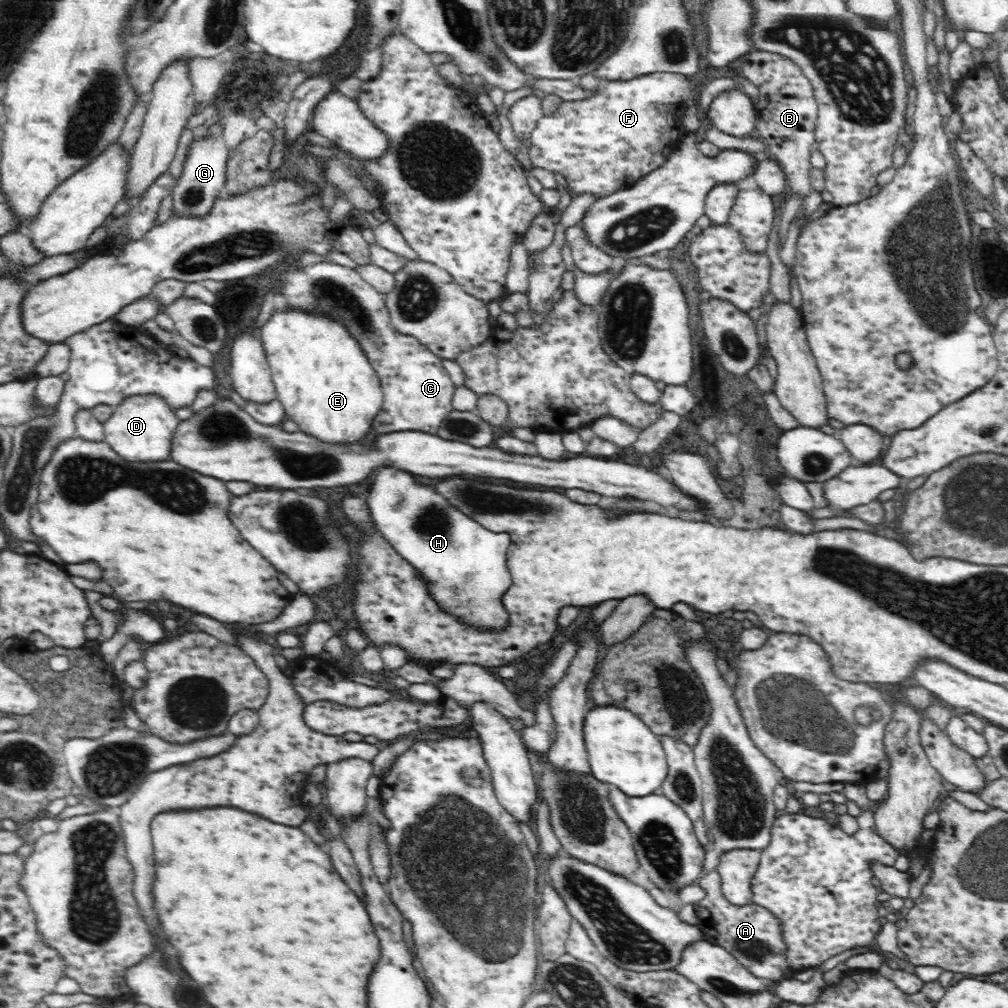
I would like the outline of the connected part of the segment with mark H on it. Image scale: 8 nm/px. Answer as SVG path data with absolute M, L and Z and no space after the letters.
M382 468L374 476L374 484L368 494L368 504L372 508L372 516L382 530L384 537L390 544L406 558L410 560L420 572L428 585L432 586L436 600L440 600L446 606L452 606L458 614L466 616L470 624L482 624L482 626L504 626L507 612L504 612L498 598L502 592L510 586L510 576L506 572L506 550L510 546L508 534L492 534L484 530L480 524L468 520L460 512L456 512L442 496L436 496L430 488L420 486L406 470L400 468Z

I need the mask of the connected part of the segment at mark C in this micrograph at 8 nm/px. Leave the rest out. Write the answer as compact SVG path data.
M305 259L296 261L278 276L276 296L285 304L294 304L294 308L322 308L322 312L334 312L334 316L342 316L342 320L350 324L349 332L354 332L354 336L362 340L362 348L366 348L366 356L370 356L368 359L377 372L386 396L378 416L371 421L371 428L375 434L383 435L388 432L400 432L400 430L420 430L420 432L436 434L440 424L455 410L452 400L455 386L448 369L442 365L442 359L412 336L397 332L388 314L386 295L365 282L356 269L333 263L331 260L313 263L307 263Z

